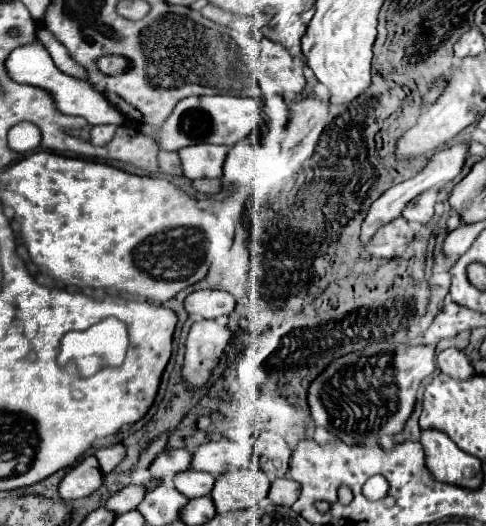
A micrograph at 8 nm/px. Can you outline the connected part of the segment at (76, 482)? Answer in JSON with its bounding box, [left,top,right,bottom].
[59,456,103,500]

